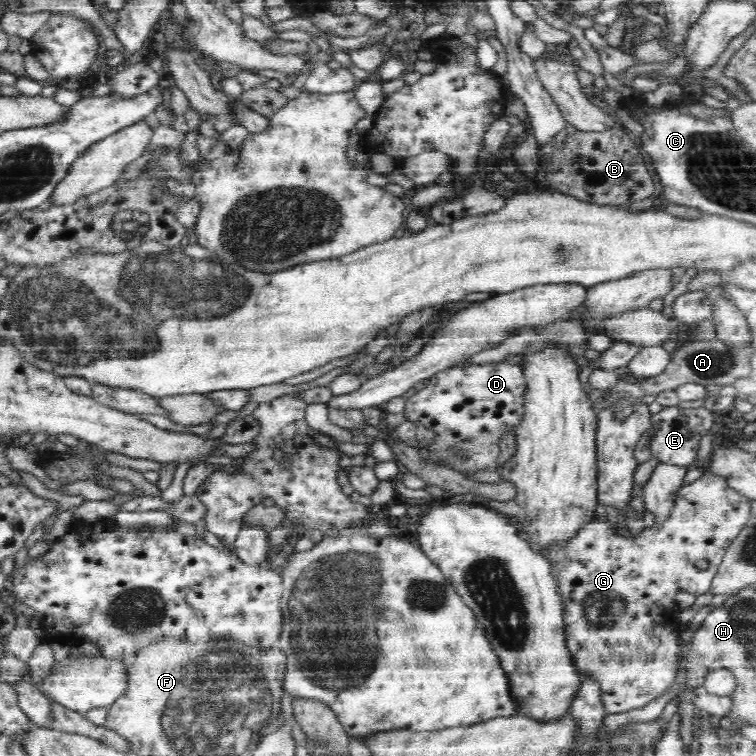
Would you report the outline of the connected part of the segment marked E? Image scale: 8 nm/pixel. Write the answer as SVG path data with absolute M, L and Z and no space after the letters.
M679 405L663 407L660 412L650 413L647 445L653 456L662 463L690 465L696 460L700 439L712 428L711 414L702 407L680 408Z

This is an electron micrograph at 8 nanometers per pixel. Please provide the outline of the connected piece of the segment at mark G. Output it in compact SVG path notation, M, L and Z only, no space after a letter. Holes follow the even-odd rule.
M704 472L700 478L685 484L678 492L678 499L676 507L674 508L672 519L666 522L662 527L654 526L650 529L646 528L641 533L640 537L634 539L626 539L624 536L616 537L612 534L610 527L606 525L604 520L593 522L593 525L588 526L582 533L575 538L571 546L562 550L561 553L550 553L550 558L554 562L563 560L560 567L552 569L557 571L557 585L558 593L561 595L564 608L567 610L567 615L563 620L563 629L565 633L566 650L571 655L572 663L579 674L592 673L597 675L598 681L602 683L602 696L604 699L605 711L607 714L625 713L627 710L644 706L657 696L660 696L669 687L675 675L677 654L681 645L681 638L679 636L679 627L682 625L679 621L679 614L682 610L676 603L676 594L678 592L690 592L694 595L702 595L708 590L712 578L716 575L726 549L732 545L732 542L738 537L738 534L743 530L745 524L750 520L751 511L748 507L747 498L739 493L737 490L727 486L724 477L716 476L715 474ZM698 559L707 559L711 562L711 566L706 571L698 570L695 567L695 561Z

